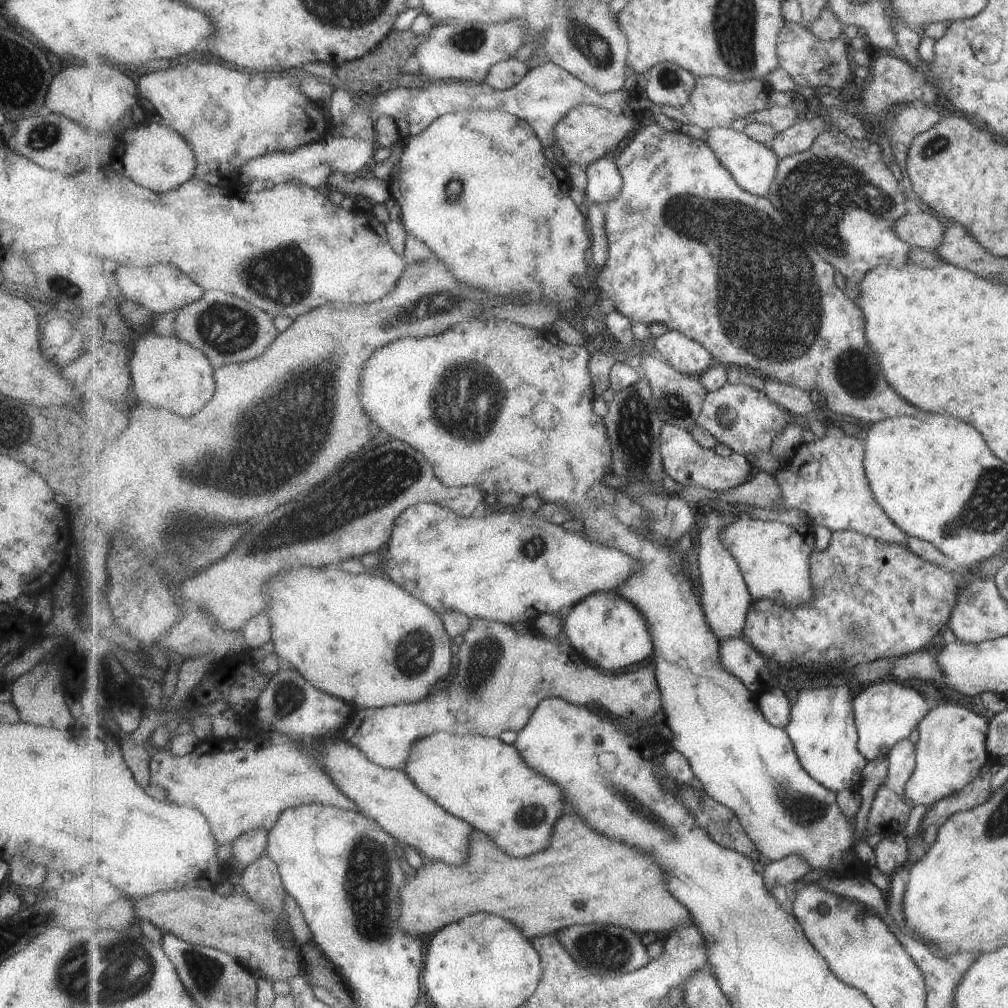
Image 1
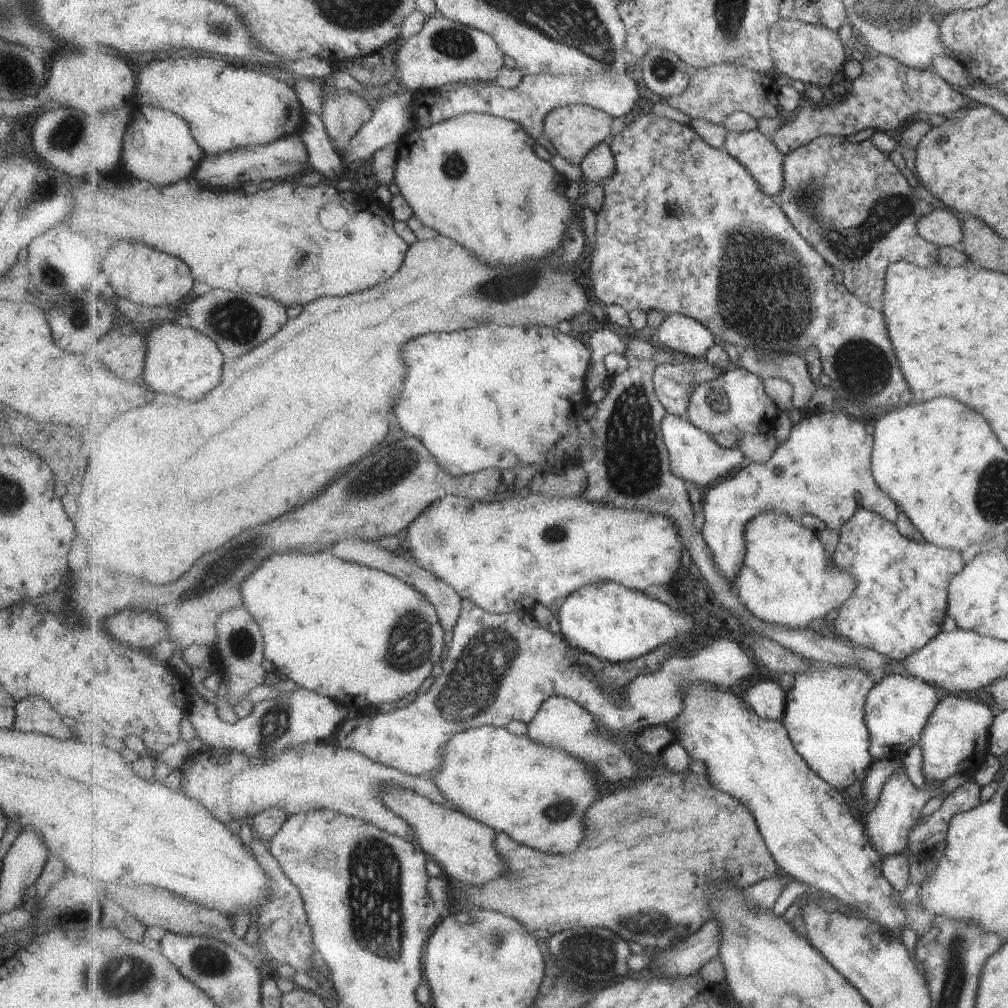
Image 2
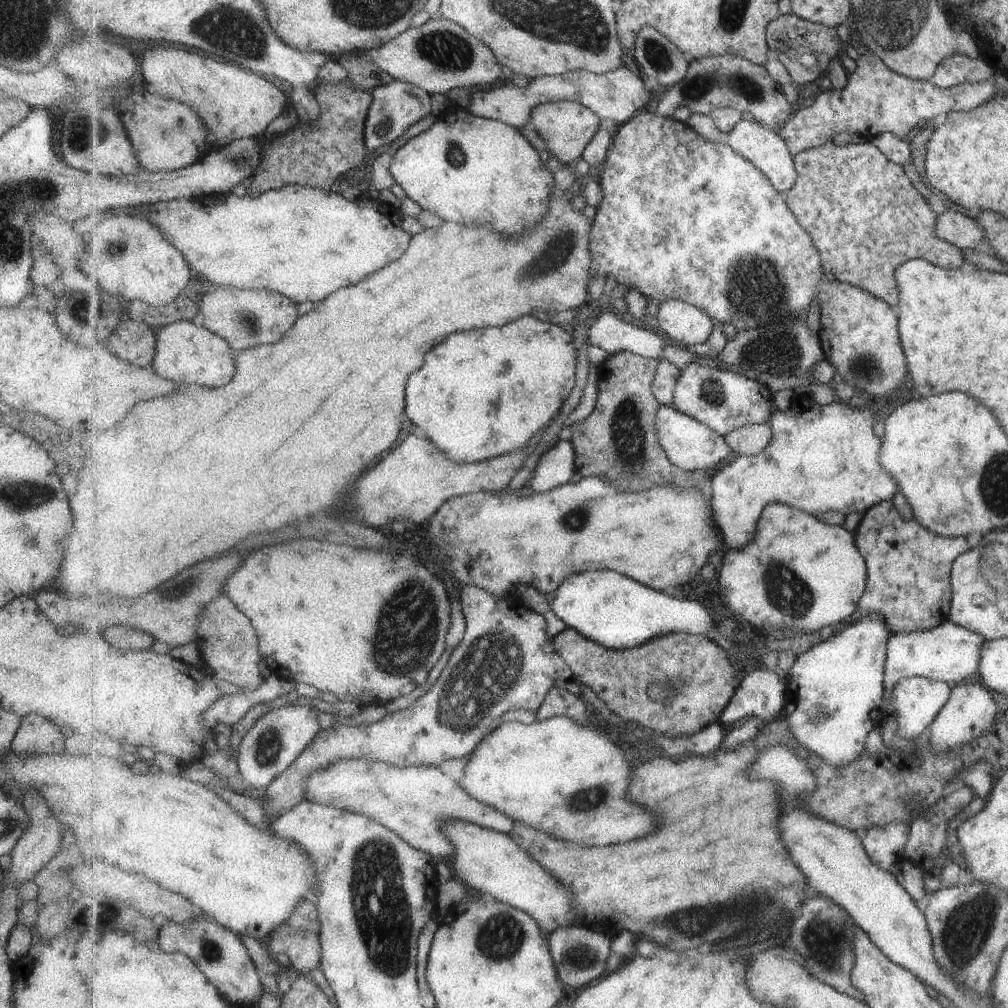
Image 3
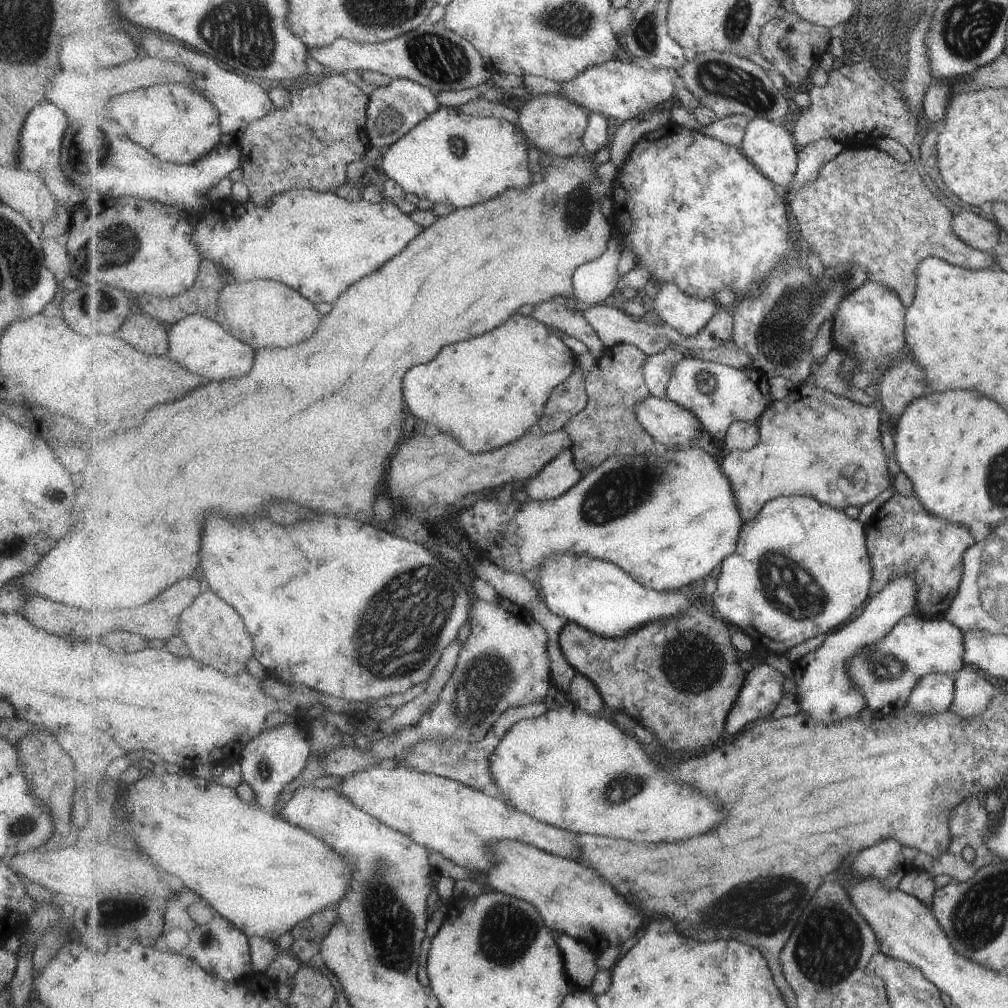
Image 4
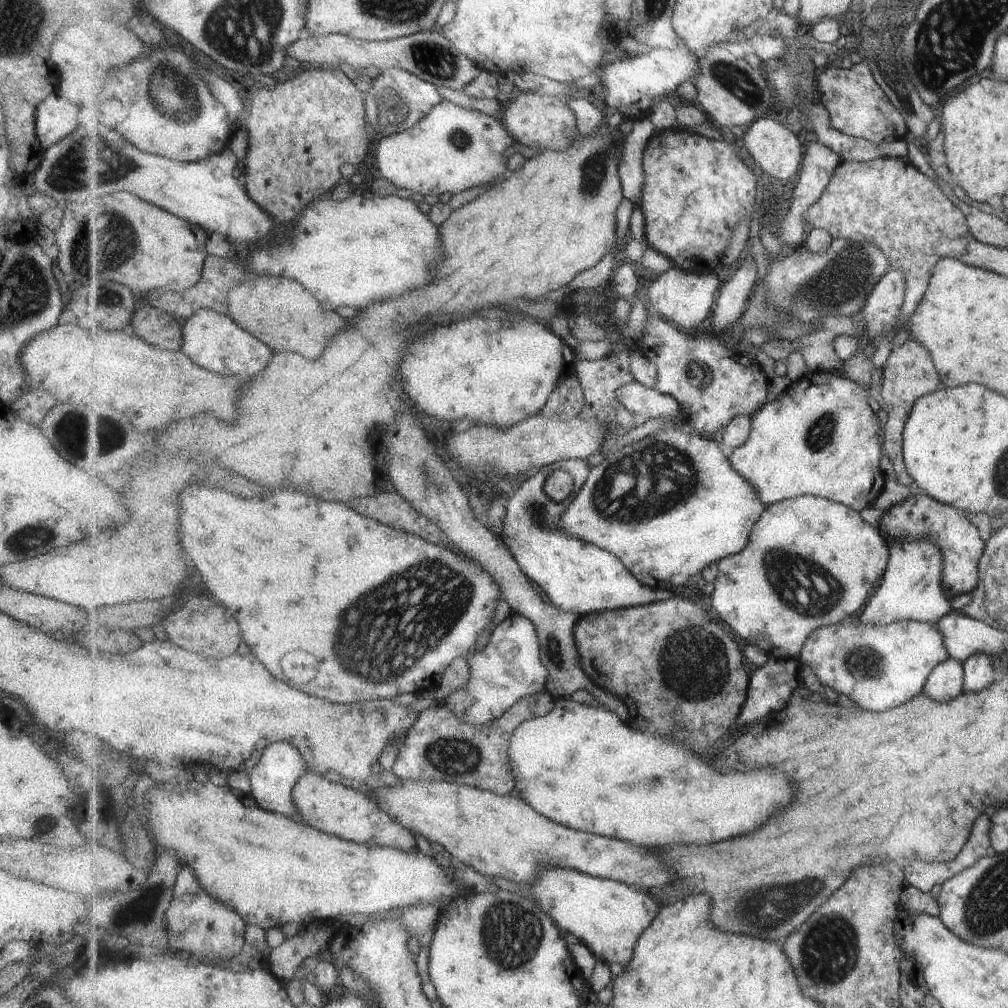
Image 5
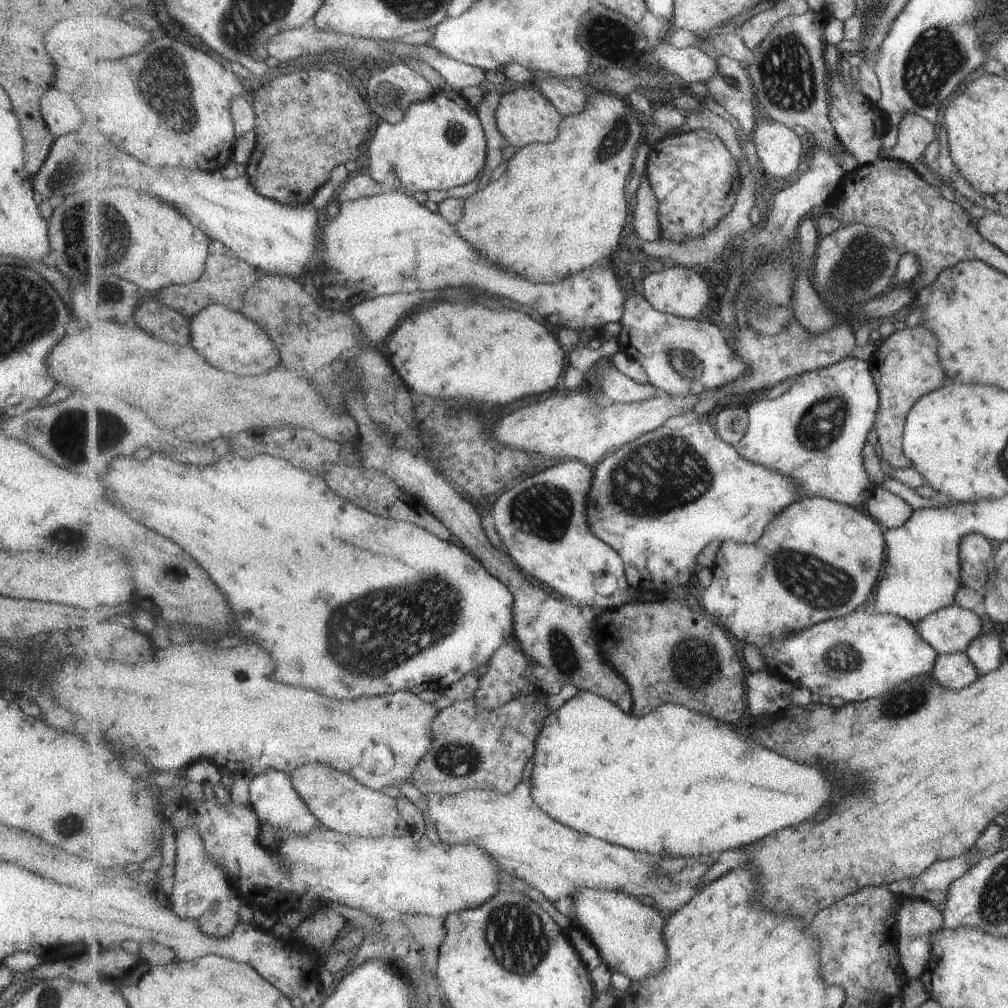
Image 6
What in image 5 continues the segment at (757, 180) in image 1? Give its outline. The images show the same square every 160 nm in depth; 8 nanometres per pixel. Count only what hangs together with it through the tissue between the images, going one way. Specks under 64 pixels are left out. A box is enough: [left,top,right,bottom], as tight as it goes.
[745,115,805,180]

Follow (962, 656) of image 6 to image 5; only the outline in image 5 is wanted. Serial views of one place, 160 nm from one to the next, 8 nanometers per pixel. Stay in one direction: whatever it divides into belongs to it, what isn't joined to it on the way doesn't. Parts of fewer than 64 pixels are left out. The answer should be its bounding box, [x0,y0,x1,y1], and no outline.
[921,657,962,702]

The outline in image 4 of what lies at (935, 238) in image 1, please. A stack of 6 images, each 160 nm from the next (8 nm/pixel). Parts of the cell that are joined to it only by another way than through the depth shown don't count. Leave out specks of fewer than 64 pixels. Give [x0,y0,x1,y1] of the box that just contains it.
[950,210,999,253]

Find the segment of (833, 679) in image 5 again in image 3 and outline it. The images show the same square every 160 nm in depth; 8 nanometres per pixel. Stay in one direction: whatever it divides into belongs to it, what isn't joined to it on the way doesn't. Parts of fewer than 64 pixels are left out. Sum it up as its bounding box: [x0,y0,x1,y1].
[883,620,984,700]

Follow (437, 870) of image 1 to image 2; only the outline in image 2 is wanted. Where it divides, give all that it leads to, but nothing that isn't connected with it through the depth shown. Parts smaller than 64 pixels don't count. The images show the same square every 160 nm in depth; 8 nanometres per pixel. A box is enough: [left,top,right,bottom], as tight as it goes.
[446,770,781,951]

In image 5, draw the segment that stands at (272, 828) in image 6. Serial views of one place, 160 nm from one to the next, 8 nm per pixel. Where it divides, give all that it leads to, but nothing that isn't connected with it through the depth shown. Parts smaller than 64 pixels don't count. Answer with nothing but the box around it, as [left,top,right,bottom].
[250,741,309,820]

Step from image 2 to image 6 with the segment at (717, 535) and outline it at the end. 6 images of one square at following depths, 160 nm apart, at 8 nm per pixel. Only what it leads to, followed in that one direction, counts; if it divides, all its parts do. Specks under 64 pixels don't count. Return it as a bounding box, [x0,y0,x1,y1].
[736,359,879,509]

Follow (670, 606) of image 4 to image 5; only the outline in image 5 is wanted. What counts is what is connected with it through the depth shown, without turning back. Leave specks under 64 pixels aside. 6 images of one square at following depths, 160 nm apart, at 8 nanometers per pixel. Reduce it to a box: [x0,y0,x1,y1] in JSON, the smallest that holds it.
[502,460,675,617]

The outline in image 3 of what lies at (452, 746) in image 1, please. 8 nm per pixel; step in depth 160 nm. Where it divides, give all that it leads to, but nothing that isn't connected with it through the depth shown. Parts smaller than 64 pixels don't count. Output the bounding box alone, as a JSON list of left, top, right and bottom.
[457,717,655,847]

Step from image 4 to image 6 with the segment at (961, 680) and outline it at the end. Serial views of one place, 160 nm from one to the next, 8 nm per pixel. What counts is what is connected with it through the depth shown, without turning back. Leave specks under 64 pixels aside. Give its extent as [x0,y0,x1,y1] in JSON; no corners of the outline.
[965,628,1002,677]

